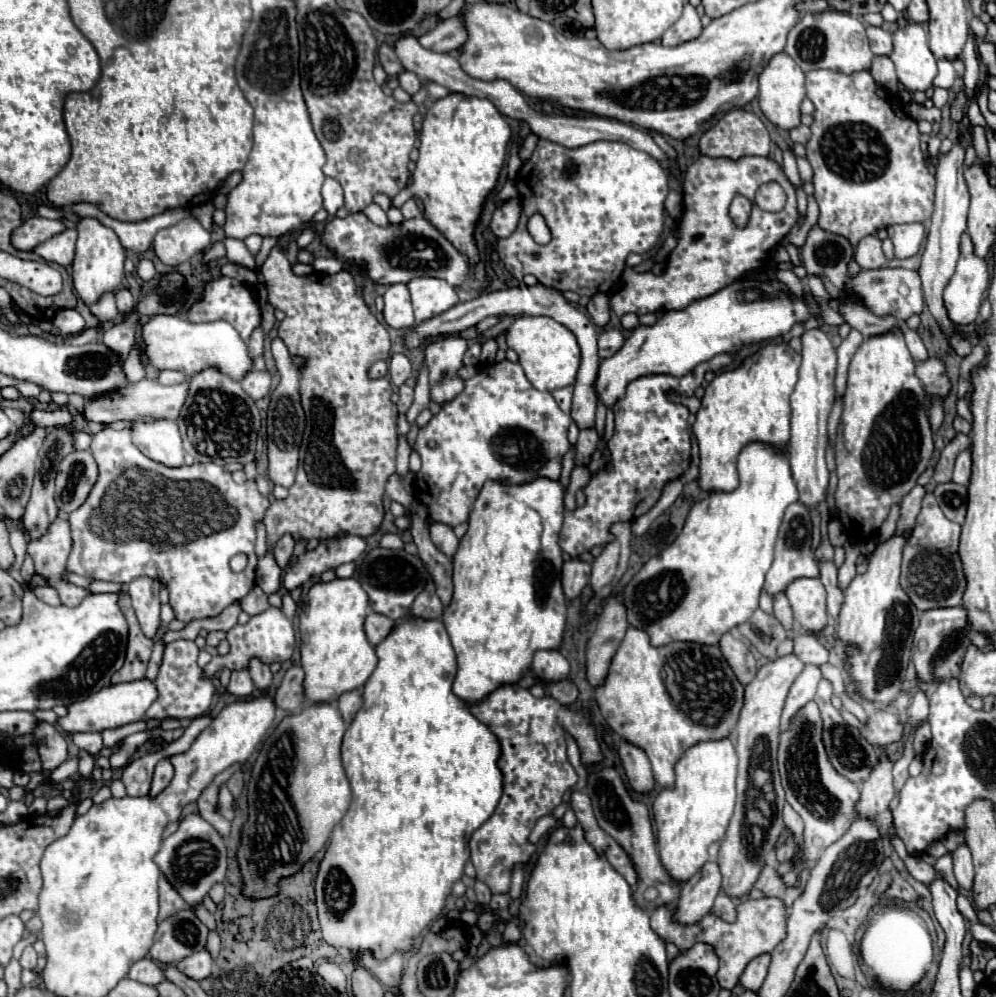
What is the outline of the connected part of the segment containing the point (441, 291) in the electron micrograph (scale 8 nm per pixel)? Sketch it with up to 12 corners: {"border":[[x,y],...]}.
{"border":[[435,277],[409,281],[417,323],[459,303],[455,289]]}

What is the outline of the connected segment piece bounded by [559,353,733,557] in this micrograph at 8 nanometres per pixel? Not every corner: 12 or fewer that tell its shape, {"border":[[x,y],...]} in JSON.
{"border":[[707,369],[647,375],[613,407],[613,459],[565,511],[559,539],[577,557],[647,513],[687,471],[685,405]]}

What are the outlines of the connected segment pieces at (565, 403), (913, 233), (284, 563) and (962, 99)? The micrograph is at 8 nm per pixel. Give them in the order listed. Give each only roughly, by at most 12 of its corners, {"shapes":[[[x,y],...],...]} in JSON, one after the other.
{"shapes":[[[573,387],[555,389],[553,399],[557,405],[571,413]],[[921,223],[889,225],[887,235],[895,257],[919,251],[925,237]],[[289,535],[277,543],[273,551],[283,571],[289,567],[295,541]],[[959,91],[951,103],[951,121],[959,123],[967,109],[967,97]]]}

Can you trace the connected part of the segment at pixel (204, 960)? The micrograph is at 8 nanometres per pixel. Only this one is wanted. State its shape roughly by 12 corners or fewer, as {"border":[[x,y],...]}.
{"border":[[203,949],[177,963],[187,977],[211,975],[213,957]]}

